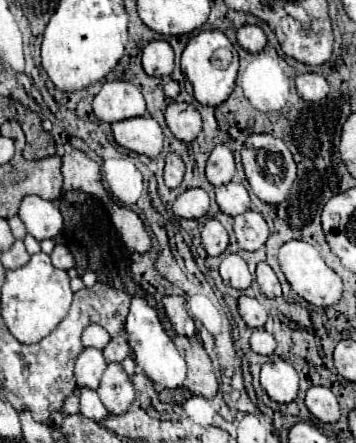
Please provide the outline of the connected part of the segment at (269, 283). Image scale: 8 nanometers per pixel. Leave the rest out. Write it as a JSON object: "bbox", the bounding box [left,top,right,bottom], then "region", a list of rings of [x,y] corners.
{"bbox":[257,262,281,298],"region":[[[259,262],[257,264],[257,282],[261,286],[261,292],[267,296],[267,298],[279,298],[281,296],[281,286],[279,286],[279,280],[273,272],[273,268],[265,262]]]}

